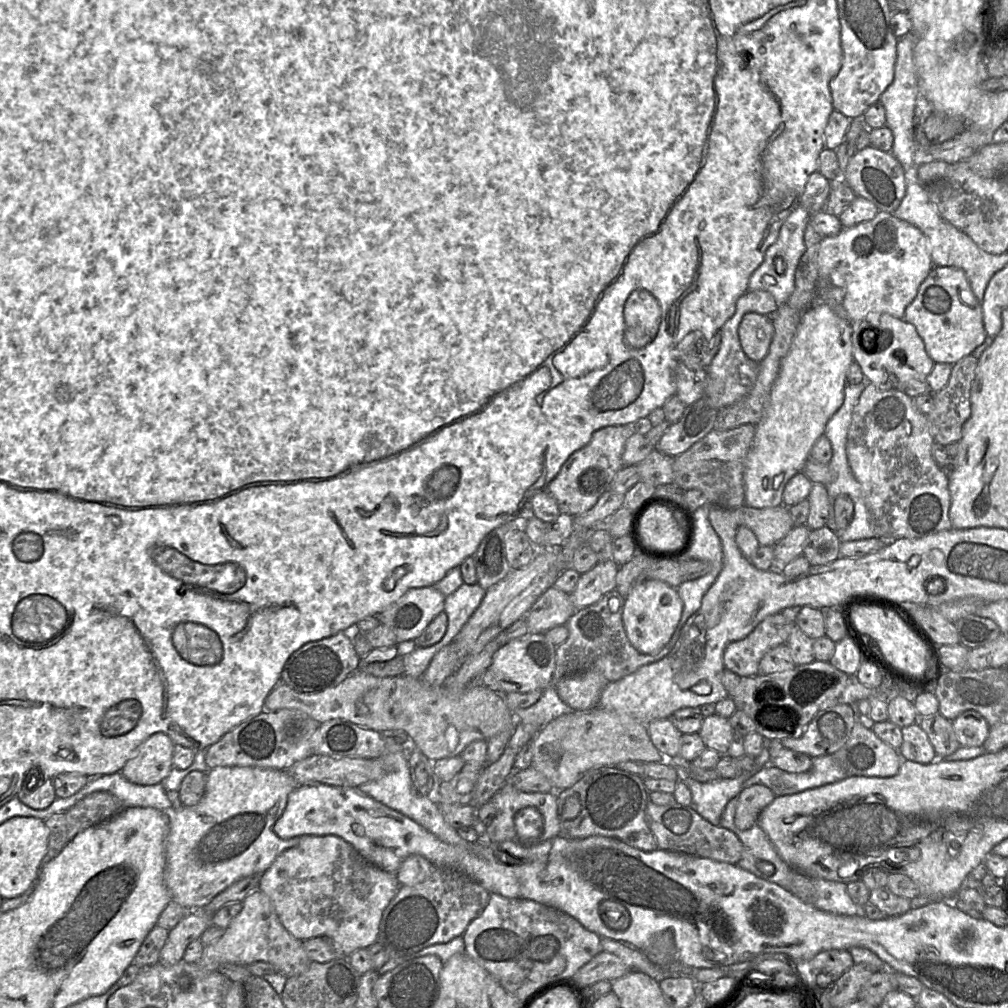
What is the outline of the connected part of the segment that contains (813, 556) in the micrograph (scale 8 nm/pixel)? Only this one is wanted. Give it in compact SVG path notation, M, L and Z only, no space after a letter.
M829 527L813 529L810 531L802 556L812 567L827 565L838 559L841 543L838 535Z

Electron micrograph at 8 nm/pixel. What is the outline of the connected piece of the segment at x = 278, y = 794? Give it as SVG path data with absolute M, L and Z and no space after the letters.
M215 767L209 769L206 790L201 801L194 806L173 807L168 812L169 828L165 841L166 867L164 873L164 882L170 893L171 901L179 903L189 911L201 910L208 905L212 899L226 888L237 882L238 880L249 876L260 876L275 861L275 859L285 850L295 847L299 844L301 837L296 836L288 839L280 838L274 832L274 825L281 817L286 808L289 794L295 790L299 785L292 778L292 776L285 770L277 770L273 768L260 767Z

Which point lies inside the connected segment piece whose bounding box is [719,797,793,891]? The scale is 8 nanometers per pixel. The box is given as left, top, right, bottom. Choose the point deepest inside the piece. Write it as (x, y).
(759, 857)

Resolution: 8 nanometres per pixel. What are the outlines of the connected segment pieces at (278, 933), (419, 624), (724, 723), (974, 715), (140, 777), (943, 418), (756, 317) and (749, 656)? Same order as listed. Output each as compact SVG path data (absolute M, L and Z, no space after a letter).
M259 889L242 901L242 910L216 942L204 946L198 965L216 971L221 963L248 965L258 961L271 963L286 978L305 972L310 964L302 940L294 938L281 923L270 898Z
M435 586L410 589L378 615L379 622L393 630L397 644L414 640L444 611L445 598Z
M718 714L705 717L699 731L706 748L713 749L721 755L727 754L734 733L729 719Z
M967 710L951 721L961 747L983 746L990 731L986 719L975 710Z
M155 733L146 739L120 771L138 785L161 783L173 766L175 744L165 733Z
M972 354L959 360L952 365L947 385L942 390L934 392L934 409L926 417L930 434L936 443L947 446L960 441L963 427L971 416L971 386L975 378L978 361Z
M758 313L745 314L739 325L738 335L747 357L759 363L768 354L774 335L770 316Z
M782 612L766 617L748 636L726 647L723 654L724 667L740 677L758 675L764 655L787 643L795 625L795 621L787 619Z

